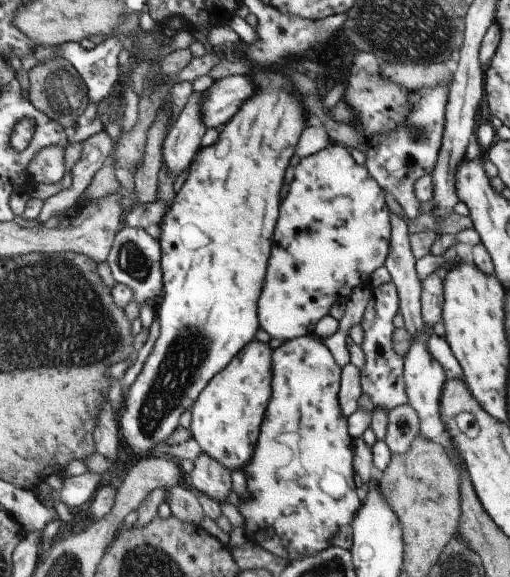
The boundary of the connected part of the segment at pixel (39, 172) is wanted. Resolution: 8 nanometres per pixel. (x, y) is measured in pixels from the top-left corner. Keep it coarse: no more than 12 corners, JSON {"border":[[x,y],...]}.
{"border":[[48,146],[28,164],[38,186],[63,178],[63,150]]}

